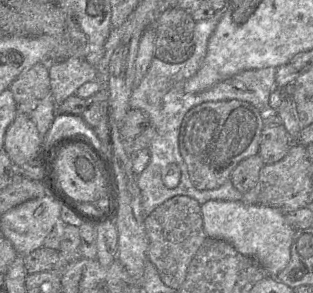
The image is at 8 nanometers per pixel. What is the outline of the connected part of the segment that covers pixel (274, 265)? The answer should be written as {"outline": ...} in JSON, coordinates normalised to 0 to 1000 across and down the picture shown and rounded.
{"outline":[[[671,683],[642,700],[642,727],[658,809],[735,829],[757,860],[818,891],[859,942],[882,945],[923,898],[942,785],[885,713],[783,700],[770,686]]]}

